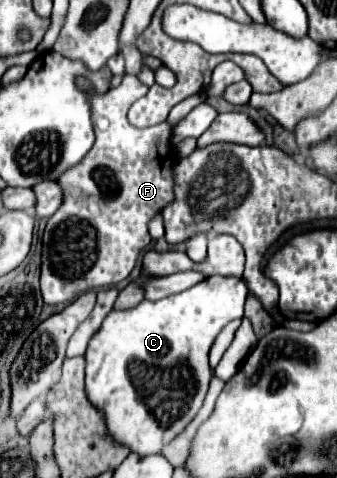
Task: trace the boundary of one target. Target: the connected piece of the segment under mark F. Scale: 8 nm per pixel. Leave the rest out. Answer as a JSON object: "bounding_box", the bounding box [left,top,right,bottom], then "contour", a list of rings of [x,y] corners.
{"bounding_box":[40,76,174,304],"contour":[[[124,76],[116,88],[110,88],[104,94],[88,94],[92,124],[96,132],[96,142],[90,152],[58,178],[58,186],[64,192],[62,206],[56,214],[48,220],[44,238],[42,238],[42,276],[40,288],[42,298],[46,304],[60,304],[72,302],[78,294],[86,290],[116,286],[132,272],[136,258],[142,248],[150,244],[148,222],[162,212],[162,208],[174,198],[172,194],[172,150],[170,150],[170,136],[172,126],[158,124],[152,128],[134,128],[126,112],[134,100],[142,98],[148,88],[136,76]]]}

